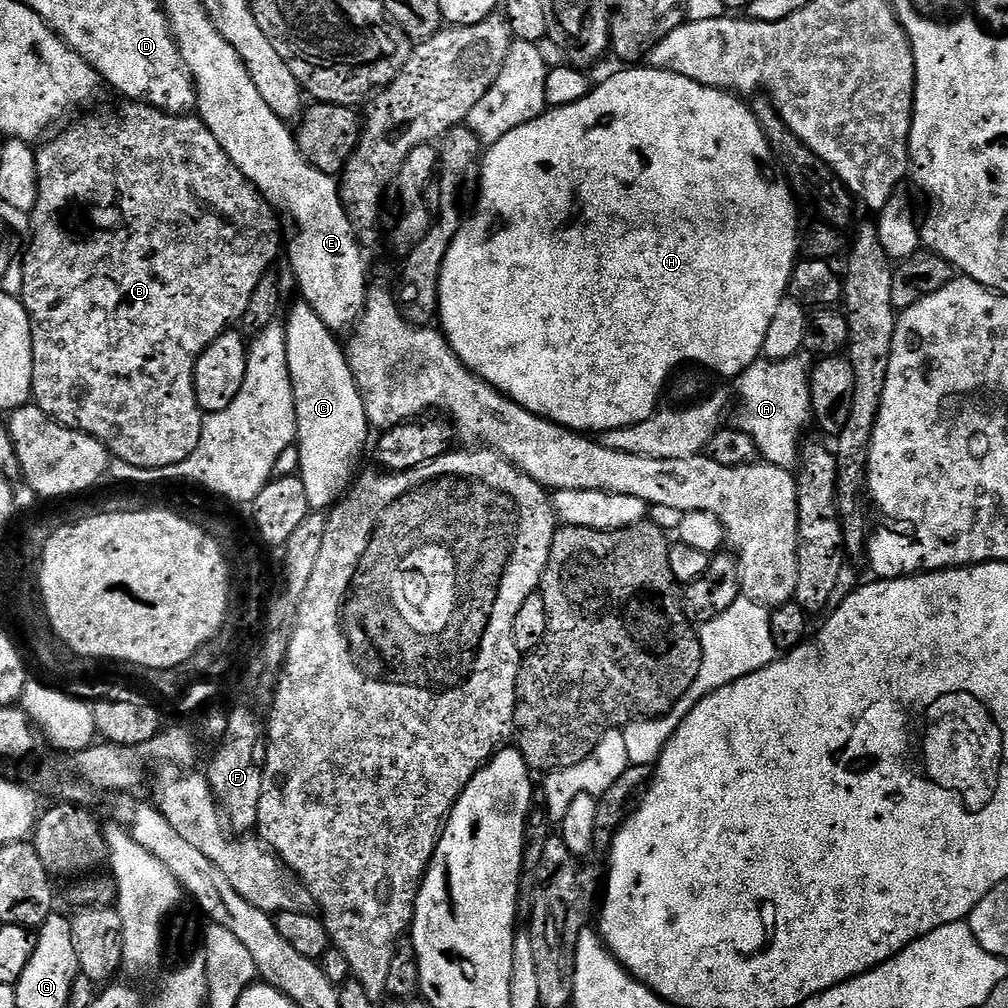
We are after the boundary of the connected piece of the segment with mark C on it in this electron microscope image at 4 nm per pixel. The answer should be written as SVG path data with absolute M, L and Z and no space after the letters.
M298 302L286 319L287 358L290 362L290 378L296 403L296 439L301 452L299 478L306 486L308 507L312 510L328 510L340 503L352 487L368 440L370 425L364 409L364 399L356 385L354 374L348 365L348 357L342 344L335 340L333 329L328 328L322 318L308 303Z

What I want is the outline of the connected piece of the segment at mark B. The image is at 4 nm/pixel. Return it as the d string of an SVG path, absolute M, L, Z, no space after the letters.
M124 102L120 116L112 112L109 116L92 116L89 120L71 124L60 130L65 132L57 131L51 139L41 143L36 153L40 196L30 213L32 245L22 257L22 301L31 316L35 333L34 403L59 424L98 437L116 460L139 468L174 466L178 462L186 462L186 458L198 450L198 442L202 438L206 414L196 397L198 358L222 333L235 325L232 324L235 320L236 323L243 321L246 306L250 306L250 298L254 290L258 290L258 282L269 275L271 268L268 267L279 256L281 259L280 224L276 221L278 212L246 178L246 174L242 174L230 154L222 150L218 138L210 134L199 115L164 112L143 102Z

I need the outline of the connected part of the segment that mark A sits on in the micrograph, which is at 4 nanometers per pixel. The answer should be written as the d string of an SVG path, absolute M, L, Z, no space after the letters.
M758 359L737 377L738 408L735 427L748 434L765 463L793 469L800 458L802 432L812 420L809 373L800 360Z

